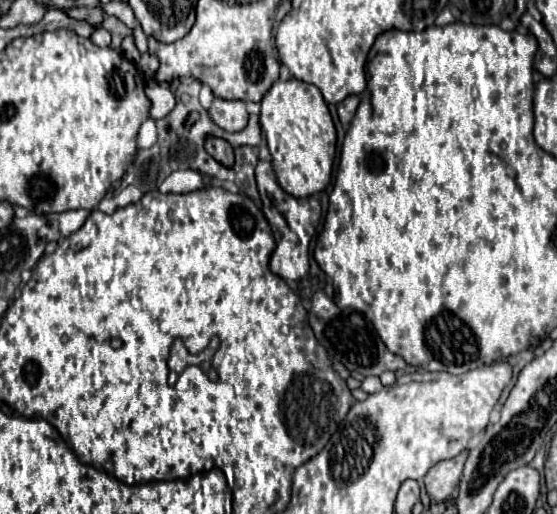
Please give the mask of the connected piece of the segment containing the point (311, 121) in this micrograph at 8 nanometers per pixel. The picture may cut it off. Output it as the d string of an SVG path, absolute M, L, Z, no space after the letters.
M298 79L276 81L262 99L260 125L268 139L276 179L286 193L308 197L320 193L330 183L336 153L336 129L318 87Z

